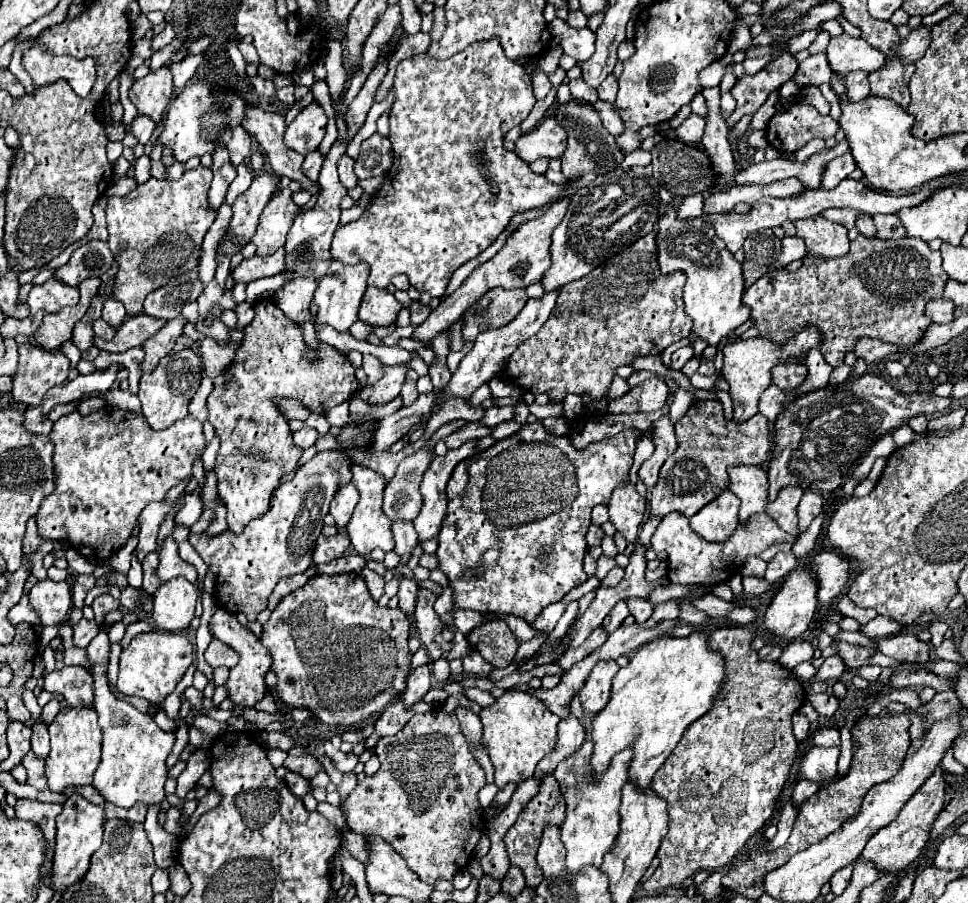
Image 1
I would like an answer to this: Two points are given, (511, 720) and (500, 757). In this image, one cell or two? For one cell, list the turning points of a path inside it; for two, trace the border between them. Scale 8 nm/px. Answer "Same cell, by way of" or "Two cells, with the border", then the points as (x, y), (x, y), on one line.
Same cell, by way of (504, 739)

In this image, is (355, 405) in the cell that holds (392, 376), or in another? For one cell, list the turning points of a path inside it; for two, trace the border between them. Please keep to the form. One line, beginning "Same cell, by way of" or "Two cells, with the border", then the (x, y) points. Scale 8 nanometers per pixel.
Two cells, with the border (358, 394), (365, 403), (372, 406), (387, 404), (389, 401), (400, 396)

